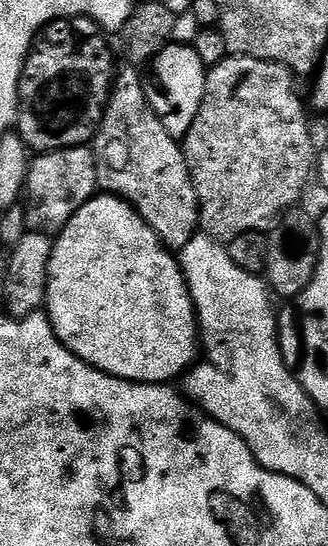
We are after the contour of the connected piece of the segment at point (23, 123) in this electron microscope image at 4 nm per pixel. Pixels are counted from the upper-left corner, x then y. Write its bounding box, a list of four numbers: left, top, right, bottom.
[16,19,115,153]

